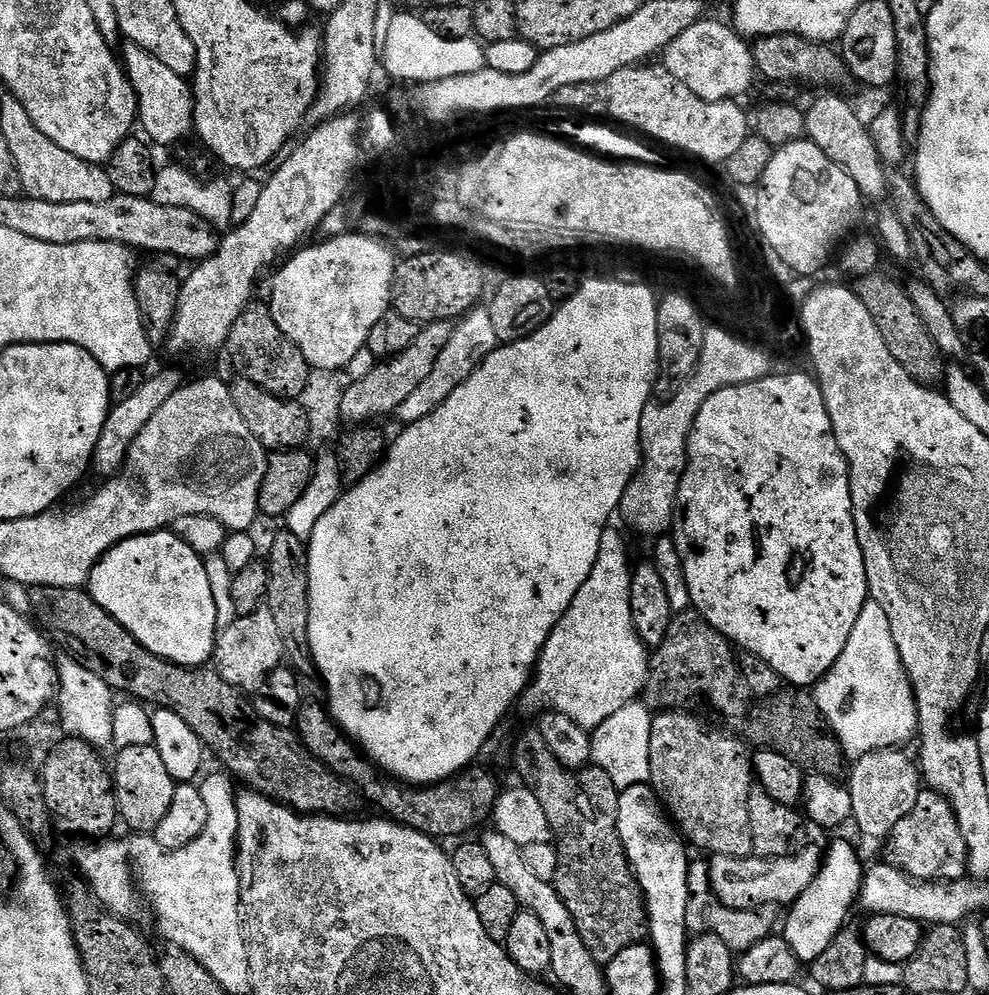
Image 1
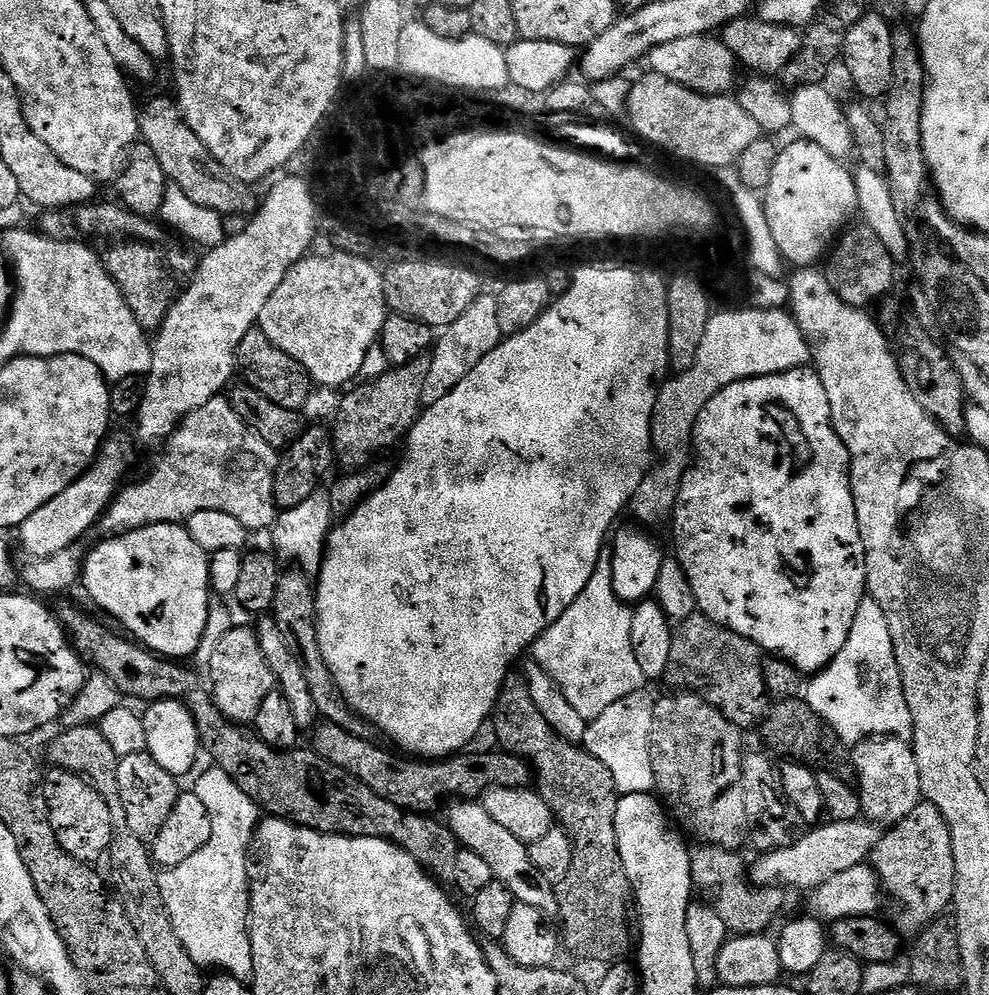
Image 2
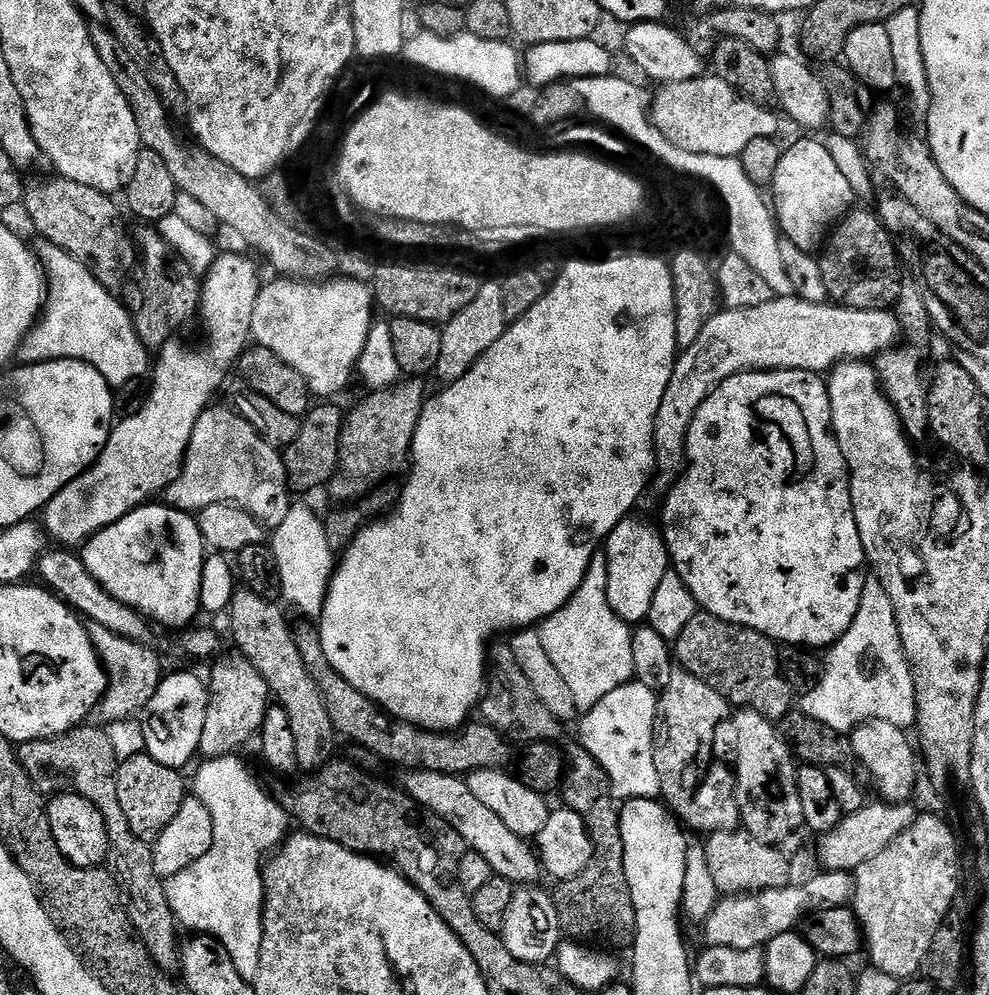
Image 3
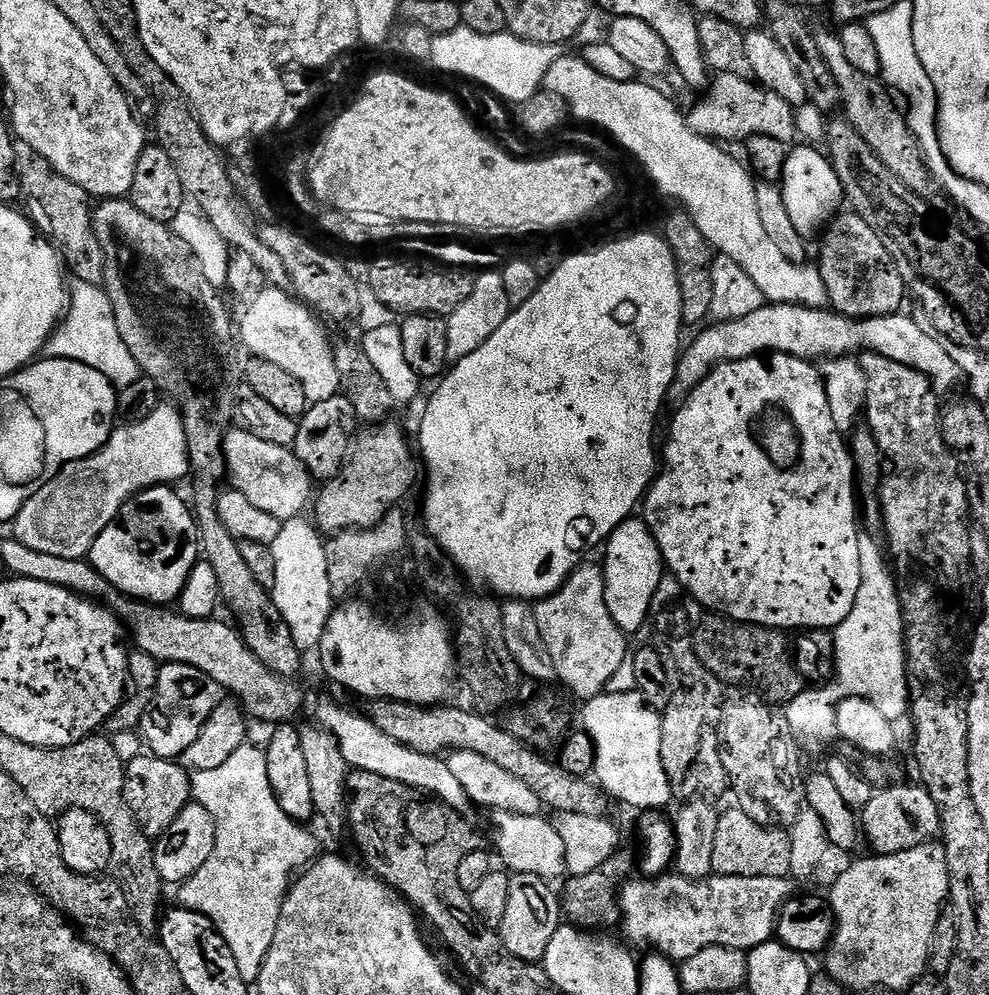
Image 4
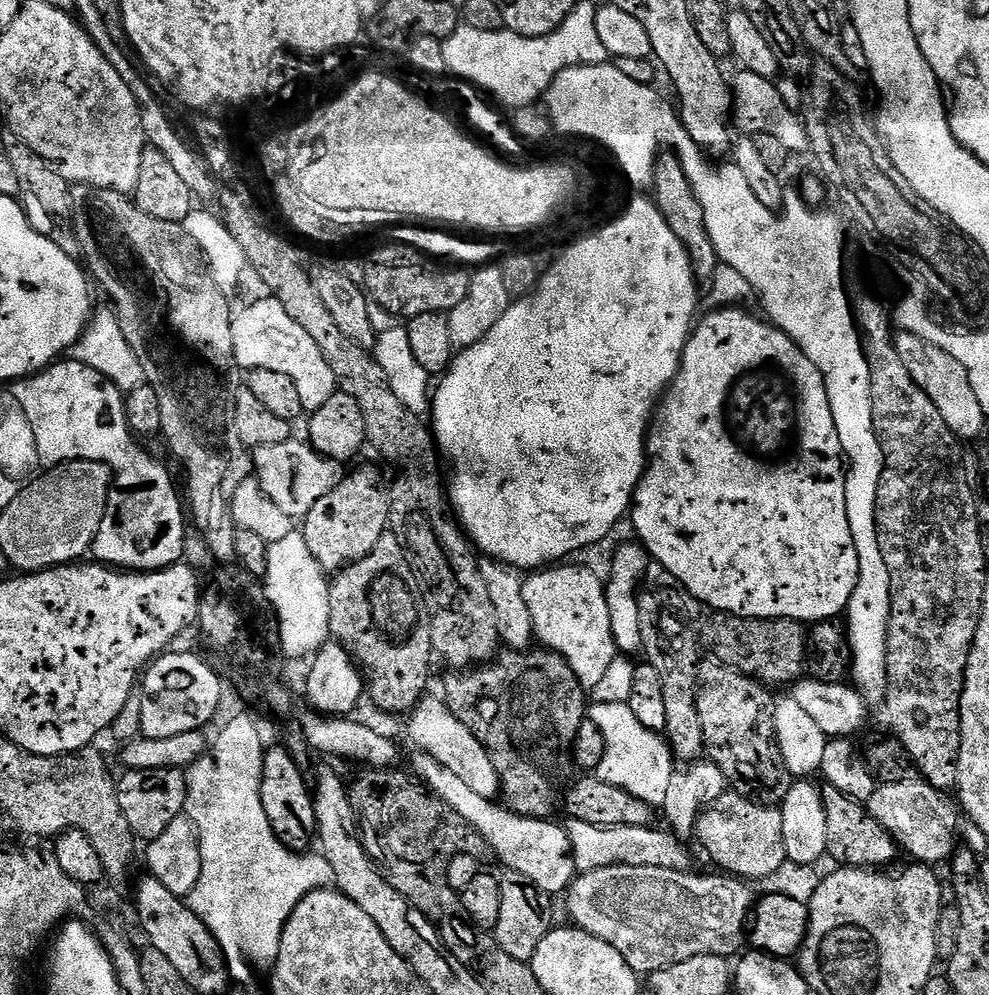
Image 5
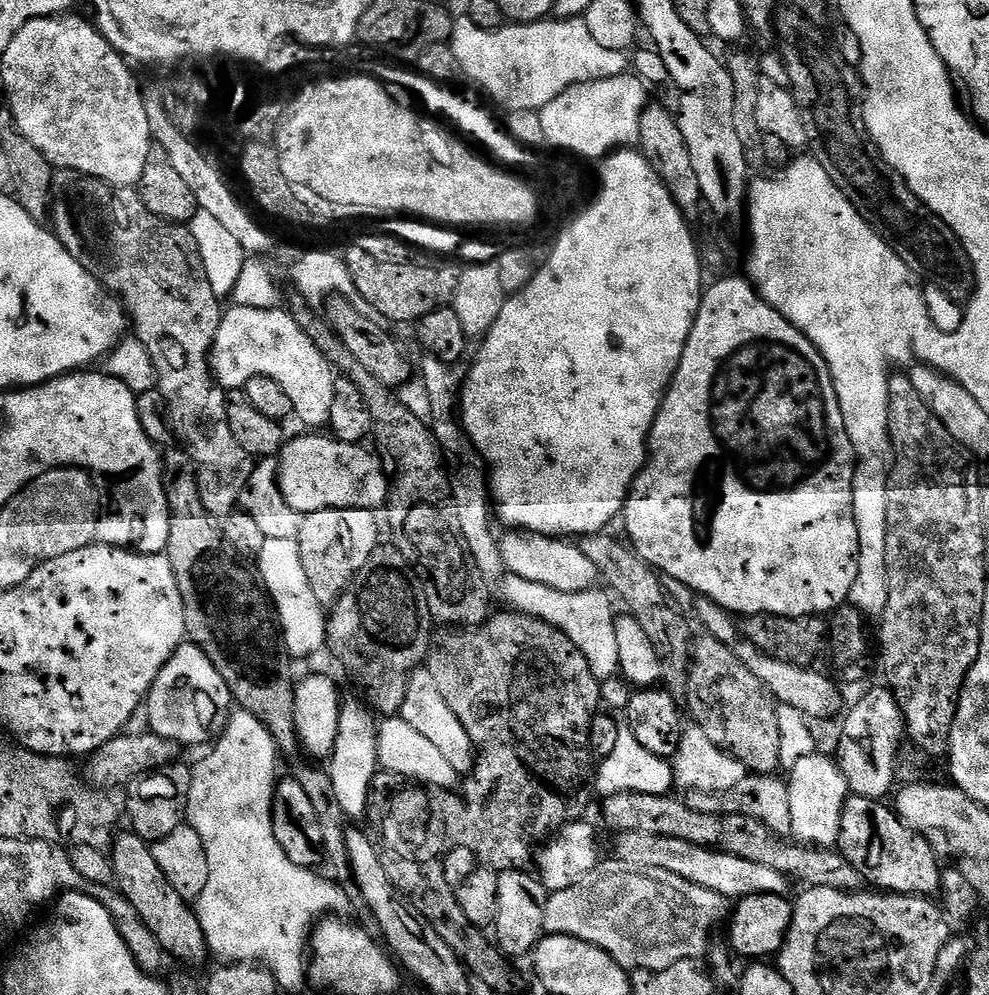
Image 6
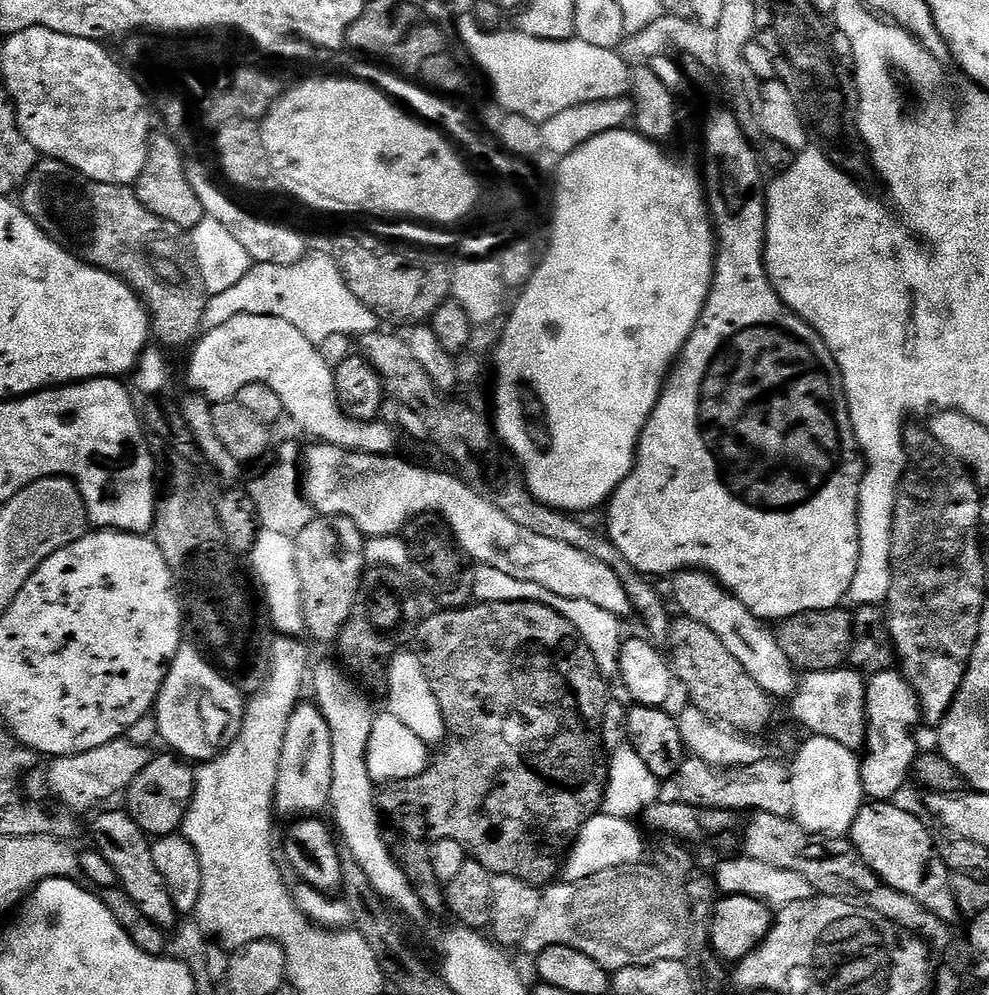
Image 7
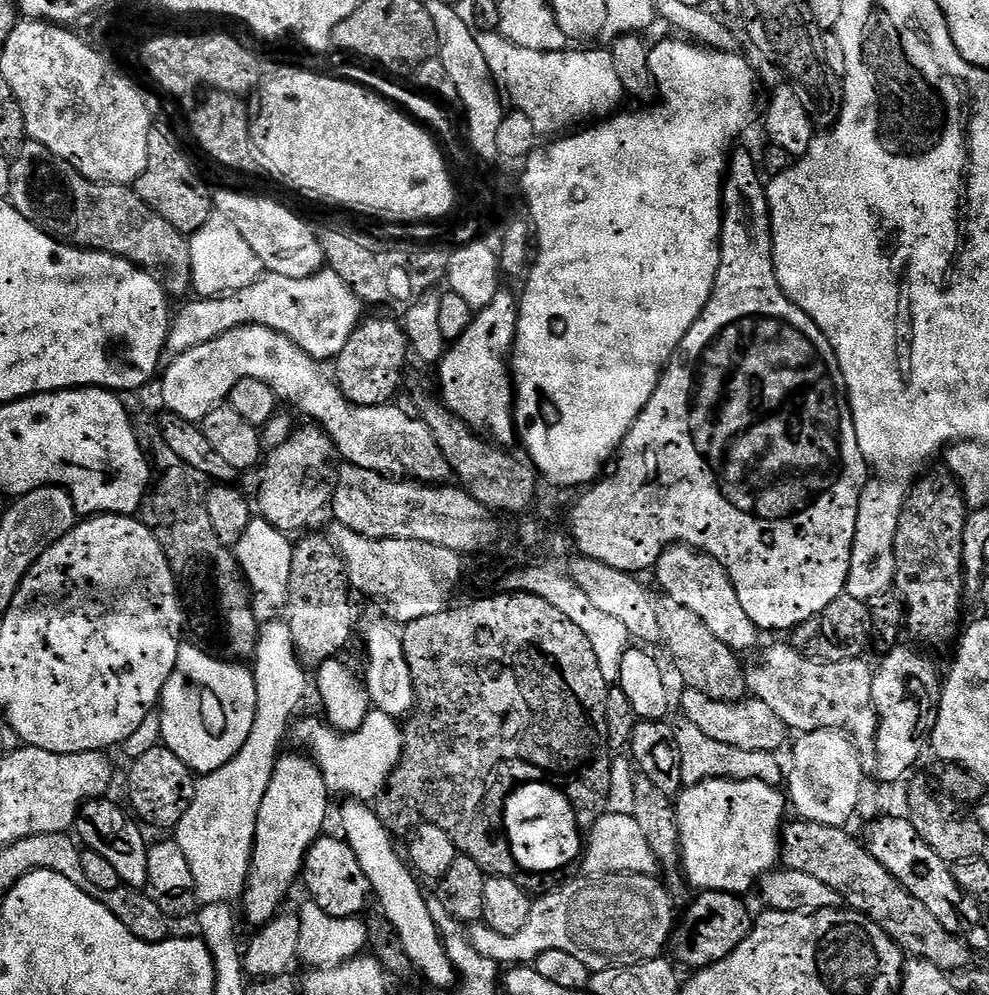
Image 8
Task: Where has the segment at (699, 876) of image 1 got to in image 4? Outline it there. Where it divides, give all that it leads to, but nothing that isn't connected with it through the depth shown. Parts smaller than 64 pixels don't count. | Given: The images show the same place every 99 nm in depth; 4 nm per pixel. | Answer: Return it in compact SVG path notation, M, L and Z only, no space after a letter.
M732 806L728 813L721 815L714 830L713 873L718 876L745 876L746 878L778 878L790 873L791 838L782 828L767 828L738 806Z

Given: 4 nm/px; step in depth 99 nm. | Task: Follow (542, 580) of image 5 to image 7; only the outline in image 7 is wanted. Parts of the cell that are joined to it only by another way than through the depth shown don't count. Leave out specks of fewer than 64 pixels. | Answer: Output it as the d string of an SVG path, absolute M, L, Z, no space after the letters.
M485 564L479 565L473 571L472 600L482 604L529 600L550 606L561 621L569 620L576 627L577 634L584 639L584 644L588 647L589 654L587 653L587 655L594 668L597 668L604 676L615 677L620 671L620 646L622 643L620 624L622 624L622 620L621 617L610 614L610 610L601 610L599 606L593 606L590 602L550 594L550 590L546 590L546 586L538 586L538 582L522 582L522 578L510 578L510 574L502 574L502 570L494 570L494 566Z

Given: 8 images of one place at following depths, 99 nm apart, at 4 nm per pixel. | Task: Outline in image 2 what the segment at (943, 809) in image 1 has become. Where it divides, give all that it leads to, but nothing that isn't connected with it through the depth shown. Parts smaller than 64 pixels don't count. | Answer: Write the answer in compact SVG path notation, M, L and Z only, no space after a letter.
M922 802L914 806L914 810L910 810L902 822L891 825L872 851L870 863L876 869L876 877L883 891L887 895L889 892L901 904L901 929L923 930L951 905L956 873L954 846L950 838L950 826L946 818L942 818L938 806Z

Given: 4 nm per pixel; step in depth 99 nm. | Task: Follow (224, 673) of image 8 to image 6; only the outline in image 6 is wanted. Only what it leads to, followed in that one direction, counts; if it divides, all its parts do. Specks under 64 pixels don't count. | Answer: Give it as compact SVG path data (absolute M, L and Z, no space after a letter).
M190 642L181 644L180 649L168 659L166 666L162 666L148 691L146 711L149 729L181 746L207 745L212 723L216 720L216 700L212 692L224 691L222 678L218 670L214 670L210 658L206 658L206 654L202 654L202 650Z

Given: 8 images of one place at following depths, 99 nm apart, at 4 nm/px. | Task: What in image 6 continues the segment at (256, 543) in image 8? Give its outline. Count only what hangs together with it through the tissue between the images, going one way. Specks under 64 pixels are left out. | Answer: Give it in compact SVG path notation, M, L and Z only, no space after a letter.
M286 538L265 540L258 563L260 563L258 576L274 605L286 652L292 656L312 656L319 648L323 649L328 639L326 608L318 602L318 598L314 598L310 578L306 578L306 570L302 570L302 558L298 554L295 540Z

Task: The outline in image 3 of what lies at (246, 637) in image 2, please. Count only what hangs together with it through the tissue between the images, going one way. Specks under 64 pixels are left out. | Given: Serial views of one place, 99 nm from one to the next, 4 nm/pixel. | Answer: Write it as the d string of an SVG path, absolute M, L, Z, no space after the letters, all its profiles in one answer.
M239 654L223 656L215 661L217 664L212 668L212 680L208 684L206 722L202 726L200 739L199 755L209 760L239 753L239 748L251 736L253 739L259 733L270 707L270 693L266 682L262 674L254 670L252 663Z

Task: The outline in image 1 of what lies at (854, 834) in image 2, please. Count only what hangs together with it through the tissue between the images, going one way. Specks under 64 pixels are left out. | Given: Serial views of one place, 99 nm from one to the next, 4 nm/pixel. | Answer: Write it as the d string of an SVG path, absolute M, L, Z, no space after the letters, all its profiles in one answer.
M805 846L793 856L712 856L708 860L708 881L712 884L712 893L727 908L757 908L763 904L791 906L797 898L814 882L822 863L821 849Z

